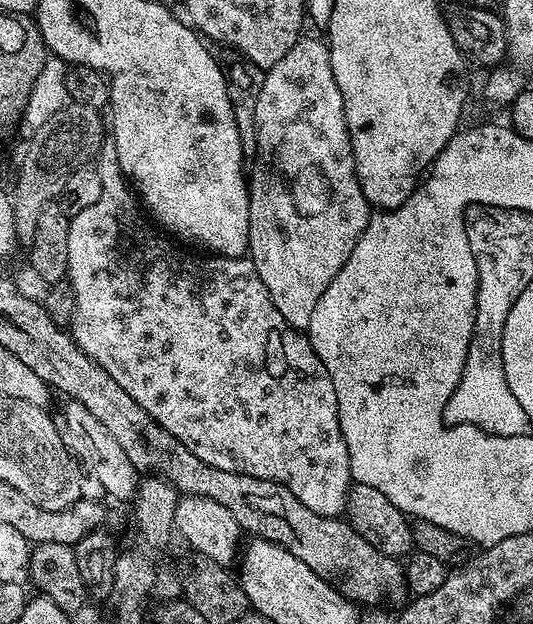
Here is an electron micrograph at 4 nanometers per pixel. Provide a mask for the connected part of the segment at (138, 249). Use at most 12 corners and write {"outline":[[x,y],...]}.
{"outline":[[114,142],[75,344],[189,453],[342,516],[337,393],[250,258],[174,247]]}

